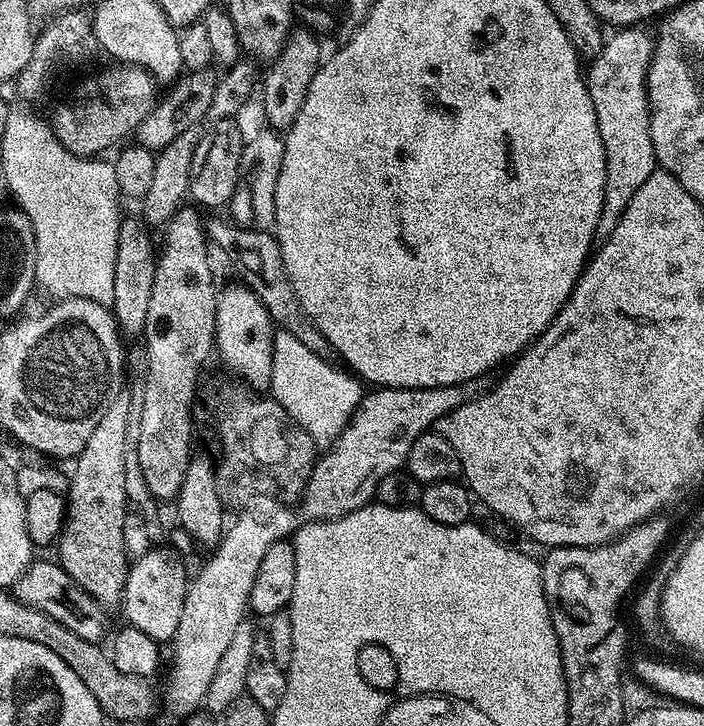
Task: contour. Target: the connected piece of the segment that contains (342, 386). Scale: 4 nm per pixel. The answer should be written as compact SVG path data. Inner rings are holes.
M282 331L275 333L272 341L271 399L276 400L282 406L282 410L286 410L286 414L290 414L290 418L298 427L306 430L306 434L310 434L317 449L327 450L331 448L332 443L341 436L352 420L361 395L361 381L351 371L318 358L318 354L314 354L307 346L302 346L302 342L298 342L298 338L294 338L294 334Z

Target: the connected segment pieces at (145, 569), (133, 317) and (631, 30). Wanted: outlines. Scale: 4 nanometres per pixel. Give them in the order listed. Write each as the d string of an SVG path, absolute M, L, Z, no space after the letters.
M152 546L148 552L131 561L122 597L122 609L128 619L125 621L131 627L142 630L142 634L150 634L150 638L157 642L168 642L175 636L190 583L190 572L180 561L183 559L175 551L165 548Z
M121 219L116 254L112 257L112 302L110 311L116 318L116 327L125 337L143 337L146 313L150 311L150 294L154 291L157 249L152 249L149 229L139 219Z
M624 26L605 39L600 52L586 68L586 83L590 102L594 102L594 115L598 118L598 134L602 134L602 146L606 150L606 194L602 202L602 214L598 218L596 240L603 242L610 234L614 234L614 226L618 226L618 218L630 206L630 198L638 194L642 182L657 171L658 165L654 154L654 142L650 138L650 118L648 117L648 63L652 60L651 37L644 33L640 26Z

